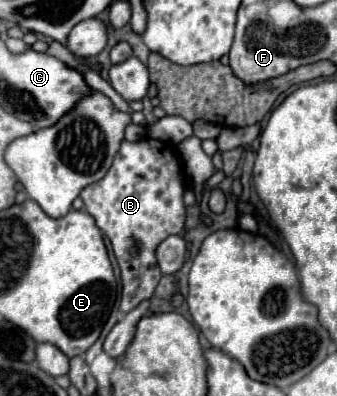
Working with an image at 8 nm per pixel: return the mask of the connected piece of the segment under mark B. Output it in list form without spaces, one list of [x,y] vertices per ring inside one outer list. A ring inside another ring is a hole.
[[[141,138],[135,142],[123,140],[107,176],[81,192],[85,212],[95,218],[97,228],[111,240],[121,270],[123,312],[129,312],[139,302],[151,298],[159,284],[161,270],[157,266],[155,250],[167,236],[181,234],[185,228],[183,192],[185,172],[175,154],[175,146],[155,138]]]

